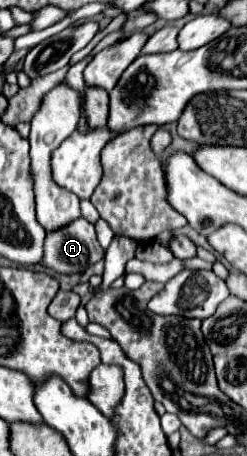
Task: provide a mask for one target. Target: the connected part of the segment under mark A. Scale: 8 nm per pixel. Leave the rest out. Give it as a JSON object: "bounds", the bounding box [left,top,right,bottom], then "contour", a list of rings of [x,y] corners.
{"bounds":[43,218,105,274],"contour":[[[79,218],[69,226],[47,234],[43,266],[65,274],[81,274],[103,256],[105,250],[97,242],[95,226],[85,218]]]}

